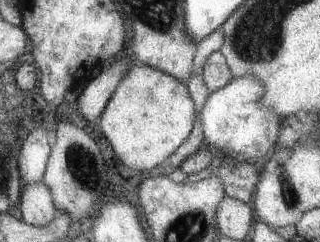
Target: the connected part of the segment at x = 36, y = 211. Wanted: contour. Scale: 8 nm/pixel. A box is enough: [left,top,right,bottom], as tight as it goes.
[19,181,56,226]

